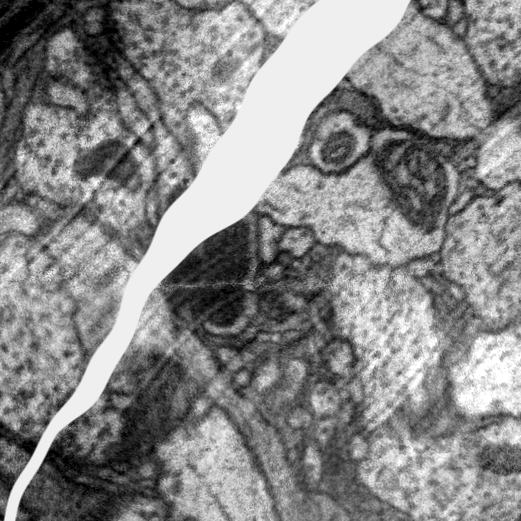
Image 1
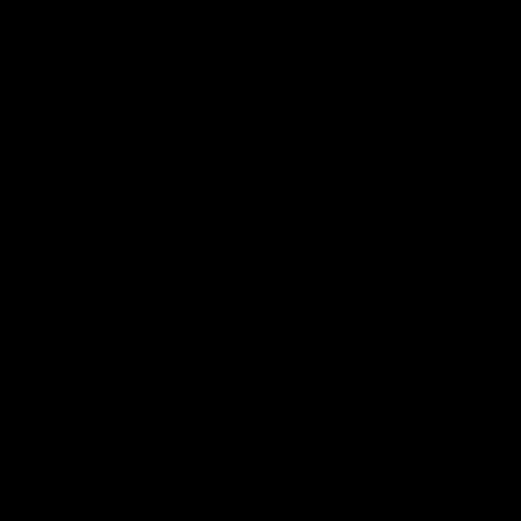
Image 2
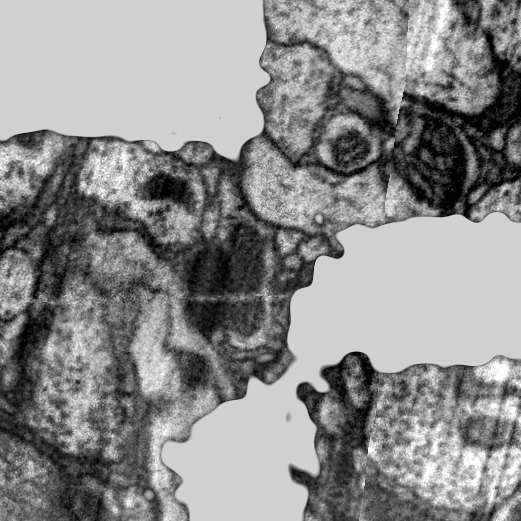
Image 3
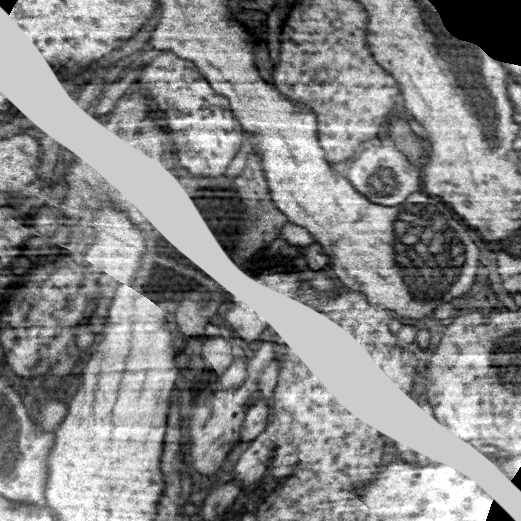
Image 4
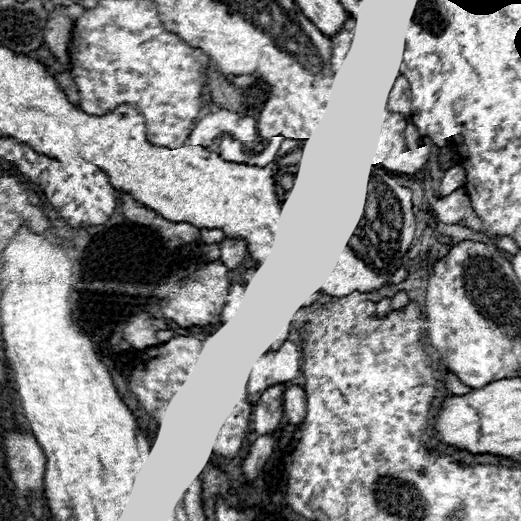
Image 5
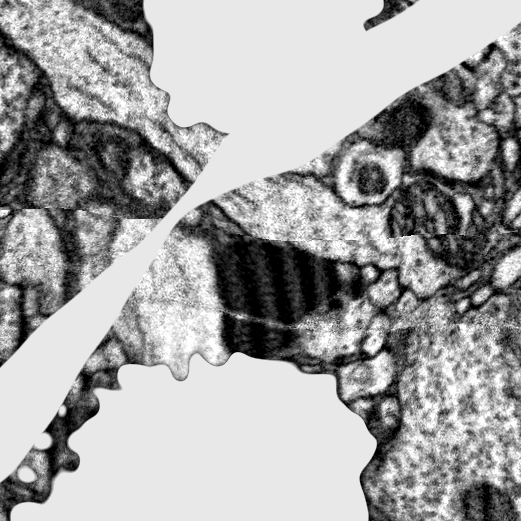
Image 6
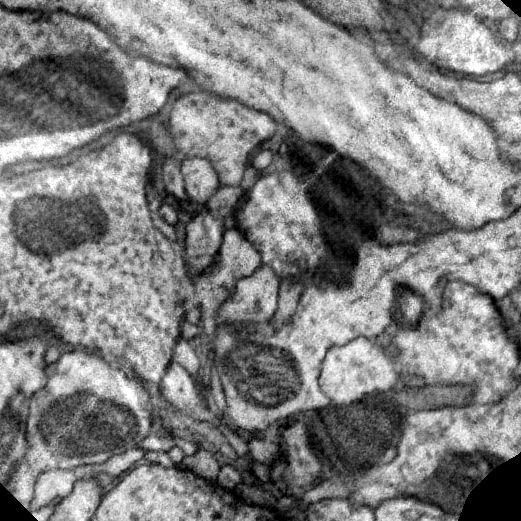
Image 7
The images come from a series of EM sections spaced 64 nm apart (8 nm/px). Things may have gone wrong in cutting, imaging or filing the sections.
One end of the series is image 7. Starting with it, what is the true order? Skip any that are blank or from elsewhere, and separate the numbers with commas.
7, 6, 5, 4, 3, 1

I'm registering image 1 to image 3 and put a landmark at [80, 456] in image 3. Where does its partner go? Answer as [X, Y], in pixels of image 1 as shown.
[60, 449]

